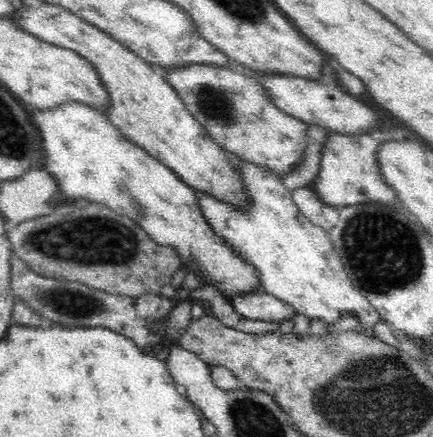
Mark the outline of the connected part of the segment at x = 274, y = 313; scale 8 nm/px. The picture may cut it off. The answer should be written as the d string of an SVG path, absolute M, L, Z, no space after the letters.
M266 291L238 293L230 300L236 313L248 320L264 320L280 323L285 318L292 319L295 310L292 305L268 294Z

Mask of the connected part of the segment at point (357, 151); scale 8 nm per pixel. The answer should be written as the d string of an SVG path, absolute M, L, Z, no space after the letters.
M328 129L327 134L326 144L322 148L319 173L314 184L316 194L324 204L340 207L378 200L390 206L396 203L401 205L397 200L396 191L386 184L379 171L377 153L381 143L378 140L374 140L368 133L362 133L360 136L345 136Z

